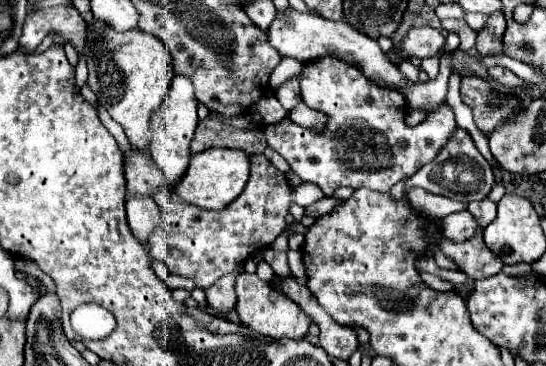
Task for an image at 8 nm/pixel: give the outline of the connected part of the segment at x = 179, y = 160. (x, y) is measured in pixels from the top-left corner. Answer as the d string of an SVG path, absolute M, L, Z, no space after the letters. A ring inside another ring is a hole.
M175 76L169 96L165 98L165 102L161 104L159 112L157 112L157 124L155 124L155 134L149 146L149 154L155 160L155 164L159 166L159 170L165 176L165 188L169 190L169 194L175 194L175 184L179 184L179 180L183 178L183 174L187 172L187 164L191 158L189 152L189 144L193 138L197 126L197 98L195 98L195 90L193 84L187 76Z

